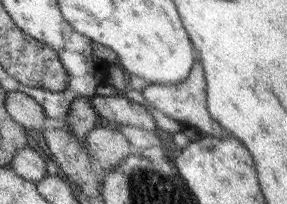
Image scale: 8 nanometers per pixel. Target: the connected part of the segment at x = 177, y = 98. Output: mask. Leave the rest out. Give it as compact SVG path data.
M196 56L195 62L189 71L188 79L184 79L182 83L176 83L176 85L158 85L158 83L151 83L141 92L144 99L150 103L150 106L156 108L179 124L184 123L184 125L196 127L196 129L202 131L203 135L218 138L229 137L228 131L214 121L208 112L206 87L203 65Z

